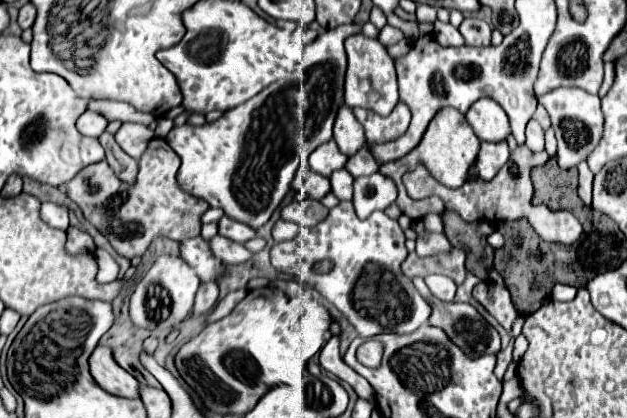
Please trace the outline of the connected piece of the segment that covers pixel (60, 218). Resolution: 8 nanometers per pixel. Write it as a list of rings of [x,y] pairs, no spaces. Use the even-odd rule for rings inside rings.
[[[43,201],[41,203],[41,219],[57,229],[67,229],[69,227],[69,219],[67,219],[67,209],[51,203],[51,201]]]

